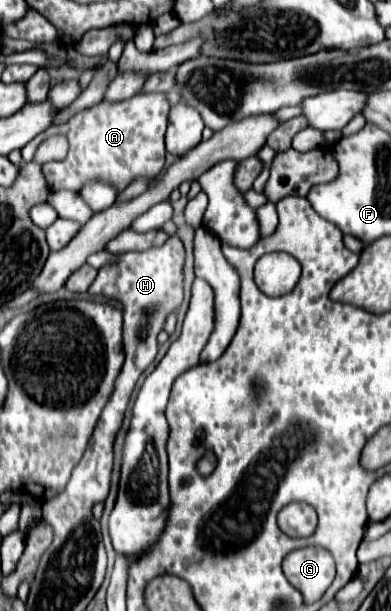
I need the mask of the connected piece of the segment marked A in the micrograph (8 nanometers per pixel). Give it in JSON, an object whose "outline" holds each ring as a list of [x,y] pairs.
{"outline":[[[139,93],[139,95],[133,95],[125,101],[119,101],[119,103],[97,103],[89,109],[83,109],[79,111],[67,125],[57,125],[57,127],[49,127],[47,131],[43,131],[43,135],[37,135],[31,143],[27,143],[23,147],[23,161],[29,163],[33,161],[33,155],[37,151],[37,147],[51,135],[61,135],[65,133],[67,135],[67,141],[69,141],[69,153],[63,161],[51,161],[51,163],[45,163],[43,165],[43,175],[45,175],[45,181],[47,181],[47,187],[51,191],[61,191],[61,189],[67,189],[67,191],[73,191],[73,193],[79,193],[83,189],[83,183],[89,183],[89,181],[103,181],[103,183],[111,183],[119,193],[137,177],[145,177],[149,179],[149,183],[153,183],[163,167],[165,167],[165,129],[167,129],[167,115],[169,115],[169,101],[165,99],[163,93]]]}

